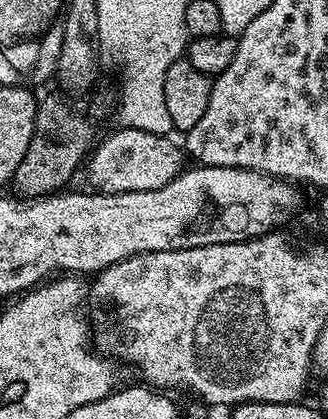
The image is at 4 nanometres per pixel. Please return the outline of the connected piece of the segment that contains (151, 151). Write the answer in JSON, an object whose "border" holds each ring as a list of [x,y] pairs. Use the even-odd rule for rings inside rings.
{"border":[[[125,128],[115,129],[115,134],[110,134],[106,139],[99,141],[97,145],[93,147],[92,153],[88,158],[88,166],[90,162],[90,182],[95,191],[104,193],[104,194],[119,194],[120,192],[148,192],[149,190],[155,190],[156,188],[164,188],[164,184],[168,184],[172,181],[177,174],[181,174],[184,169],[184,163],[182,163],[182,158],[184,159],[183,151],[180,149],[179,143],[178,146],[174,142],[169,142],[171,139],[169,137],[153,134],[152,132],[144,132],[143,130],[128,130]]]}

